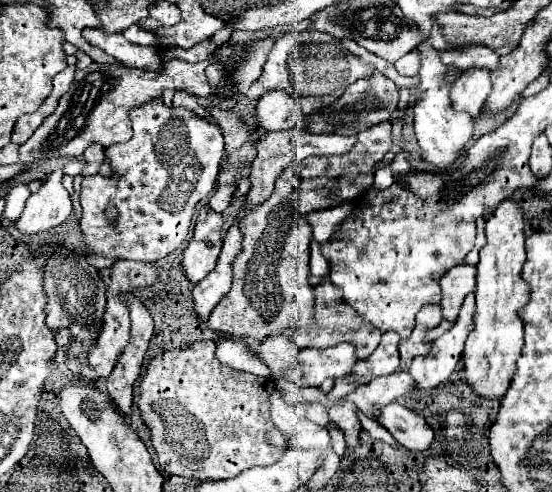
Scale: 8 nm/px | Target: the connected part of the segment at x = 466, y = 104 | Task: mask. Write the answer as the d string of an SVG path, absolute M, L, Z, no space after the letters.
M467 69L459 81L453 83L451 87L451 107L455 111L465 111L473 119L483 109L483 103L487 95L491 93L491 71L489 69Z

